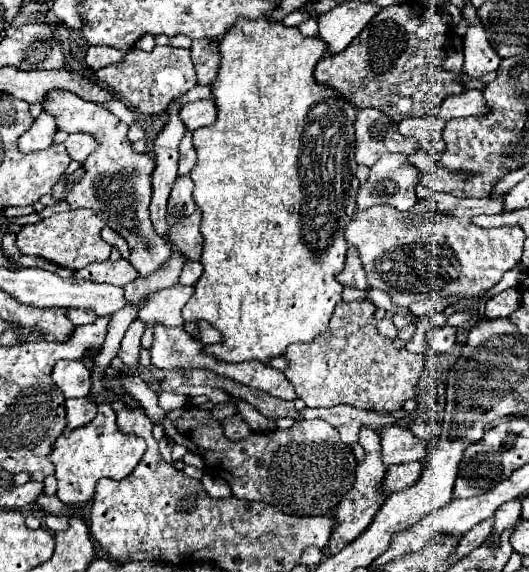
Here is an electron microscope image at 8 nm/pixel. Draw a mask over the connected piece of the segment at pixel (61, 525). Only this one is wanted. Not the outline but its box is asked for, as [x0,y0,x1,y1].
[46,515,68,533]

